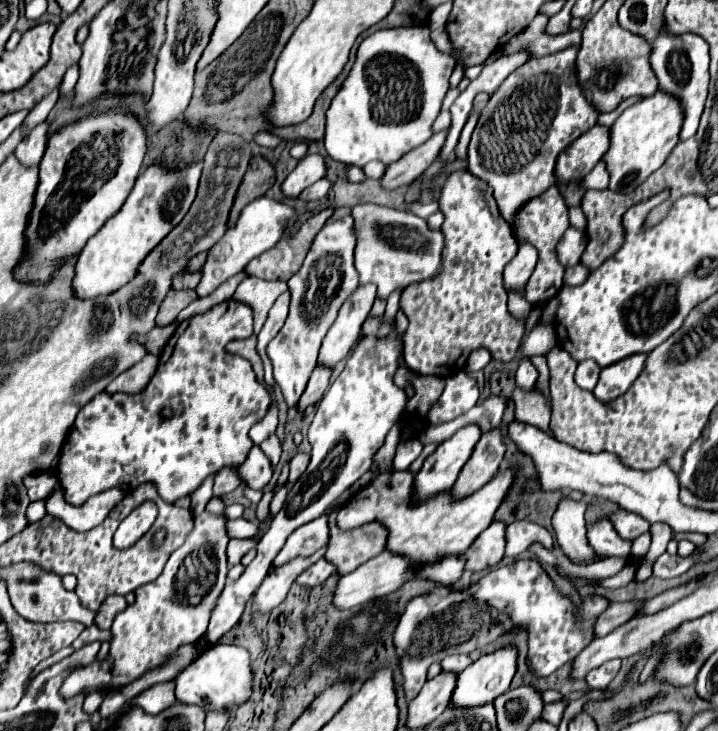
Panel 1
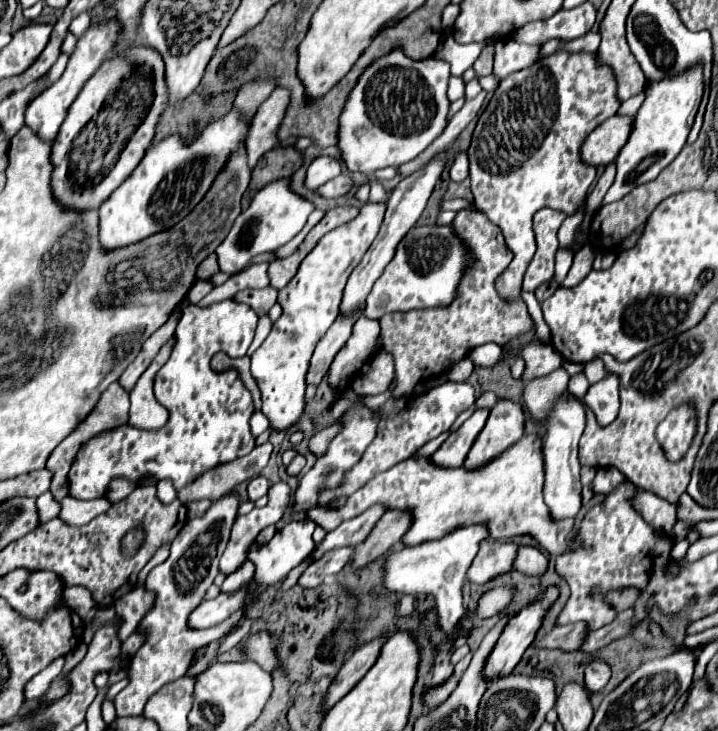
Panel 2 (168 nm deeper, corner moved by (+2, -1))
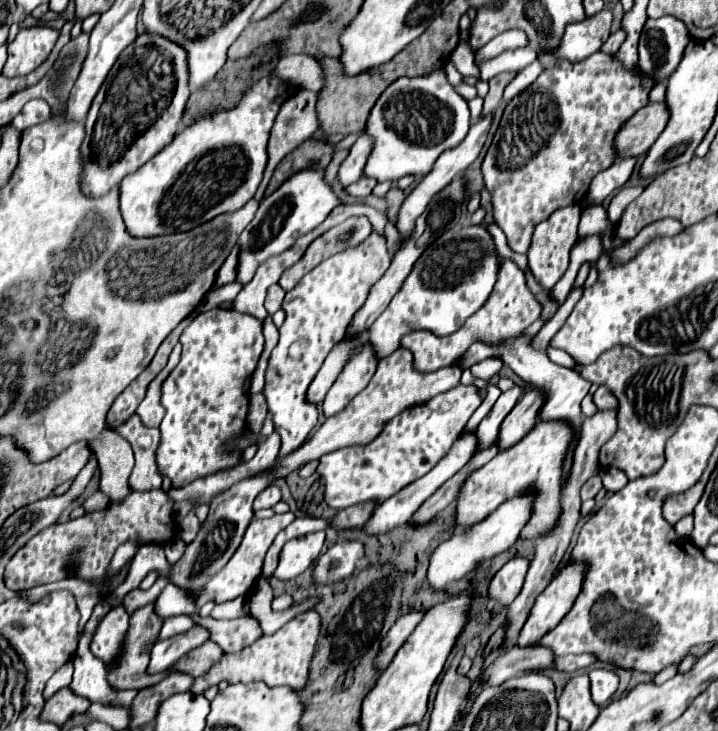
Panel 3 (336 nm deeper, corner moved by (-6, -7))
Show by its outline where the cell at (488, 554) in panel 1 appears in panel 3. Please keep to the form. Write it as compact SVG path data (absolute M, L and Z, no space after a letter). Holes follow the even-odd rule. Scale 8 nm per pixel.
M511 557L491 579L489 597L499 601L505 607L511 605L523 587L527 567L529 567L529 561L525 557Z

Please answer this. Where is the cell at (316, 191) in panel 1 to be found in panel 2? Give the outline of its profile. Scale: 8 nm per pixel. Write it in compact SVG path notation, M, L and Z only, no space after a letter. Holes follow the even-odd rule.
M339 175L339 177L331 179L331 181L327 181L325 185L321 185L319 193L325 199L329 199L329 197L341 197L341 195L347 195L353 189L353 185L355 183L353 183L353 179L349 175Z

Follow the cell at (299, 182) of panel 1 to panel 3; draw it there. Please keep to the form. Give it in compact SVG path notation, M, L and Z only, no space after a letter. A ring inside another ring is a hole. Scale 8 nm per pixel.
M361 135L353 143L347 159L341 163L341 167L337 171L337 179L341 185L347 187L349 183L355 183L357 179L361 179L361 171L363 171L363 165L365 165L369 151L371 151L371 139L367 135Z

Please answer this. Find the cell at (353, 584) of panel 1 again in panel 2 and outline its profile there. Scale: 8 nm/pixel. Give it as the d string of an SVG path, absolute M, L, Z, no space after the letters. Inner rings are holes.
M485 523L455 529L453 533L437 539L437 541L425 541L417 547L405 547L401 551L395 551L391 557L387 557L385 569L385 587L397 593L431 593L437 599L437 615L439 615L439 625L445 633L445 643L439 645L437 659L433 663L433 677L431 677L431 687L443 685L451 675L455 665L451 663L451 649L455 645L457 637L457 625L465 613L463 603L461 603L461 587L465 581L465 573L471 567L481 541L489 539L489 529Z

